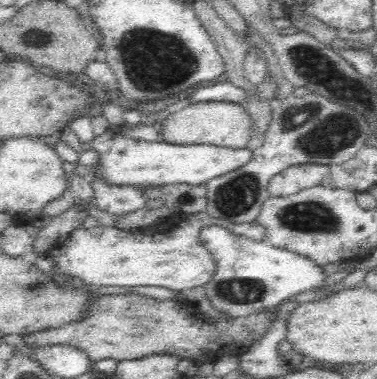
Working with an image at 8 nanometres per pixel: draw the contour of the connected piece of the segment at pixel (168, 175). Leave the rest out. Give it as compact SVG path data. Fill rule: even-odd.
M110 127L90 142L101 153L103 162L93 168L105 179L117 183L145 188L166 184L205 185L209 180L229 174L253 160L253 150L229 148L214 144L169 144L163 140L131 140Z

